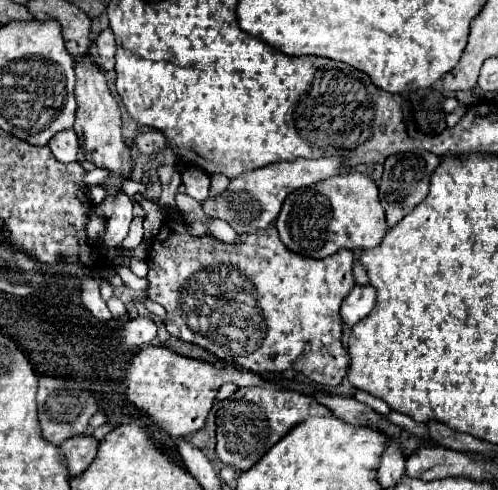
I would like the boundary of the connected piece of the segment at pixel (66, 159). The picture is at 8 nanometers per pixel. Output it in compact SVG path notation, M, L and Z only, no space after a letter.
M67 129L67 131L61 131L57 133L51 141L49 141L49 147L55 155L57 161L61 163L71 163L71 161L77 161L77 153L79 153L79 141L77 141L77 135L73 129Z

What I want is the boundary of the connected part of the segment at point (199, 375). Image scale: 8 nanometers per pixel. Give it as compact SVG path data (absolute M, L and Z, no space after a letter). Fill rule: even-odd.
M145 347L131 359L121 383L127 401L151 417L163 431L167 431L171 437L187 437L203 429L221 385L233 383L237 387L257 387L263 383L263 379L257 373L181 357L167 347Z

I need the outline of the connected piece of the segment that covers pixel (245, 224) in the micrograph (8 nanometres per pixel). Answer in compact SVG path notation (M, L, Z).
M323 157L323 159L317 159L317 161L297 159L297 161L291 161L291 163L281 161L281 163L261 167L261 169L247 171L247 173L231 179L223 197L207 199L203 203L203 211L211 217L227 221L241 235L257 233L261 229L267 229L267 225L275 221L275 217L281 211L281 205L283 205L283 201L289 193L293 193L295 189L309 187L309 185L313 185L321 179L337 175L341 171L341 161L343 161L341 157Z

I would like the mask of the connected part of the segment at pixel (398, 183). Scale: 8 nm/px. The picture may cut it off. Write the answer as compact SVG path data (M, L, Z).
M407 151L393 155L385 161L383 179L379 183L379 199L387 215L389 227L395 227L413 207L417 207L429 193L429 179L433 171L439 167L441 159L429 151Z

